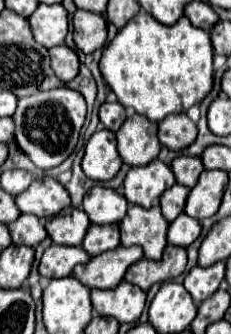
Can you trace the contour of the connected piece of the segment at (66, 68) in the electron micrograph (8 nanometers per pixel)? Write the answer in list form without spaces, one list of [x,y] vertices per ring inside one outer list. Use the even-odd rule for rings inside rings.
[[[61,44],[61,46],[51,48],[49,54],[51,54],[51,68],[53,68],[55,76],[61,82],[69,82],[69,80],[73,80],[77,76],[77,72],[79,72],[79,58],[77,58],[77,54],[71,48]]]

